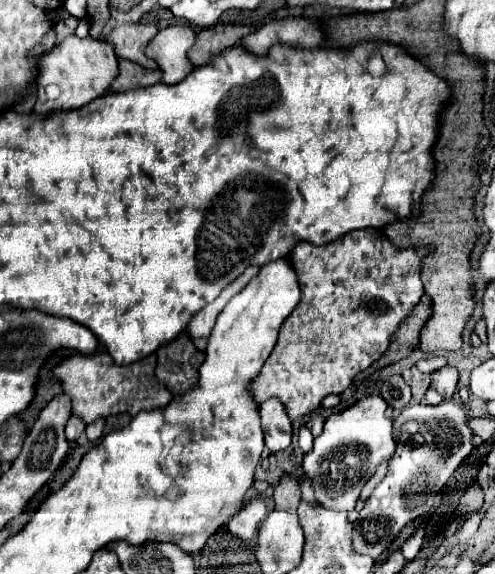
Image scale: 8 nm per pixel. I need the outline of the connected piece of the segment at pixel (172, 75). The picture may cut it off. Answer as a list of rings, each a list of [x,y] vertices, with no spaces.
[[[170,25],[160,29],[144,49],[146,57],[158,63],[164,85],[180,83],[194,69],[186,57],[194,39],[196,33],[188,25]]]

